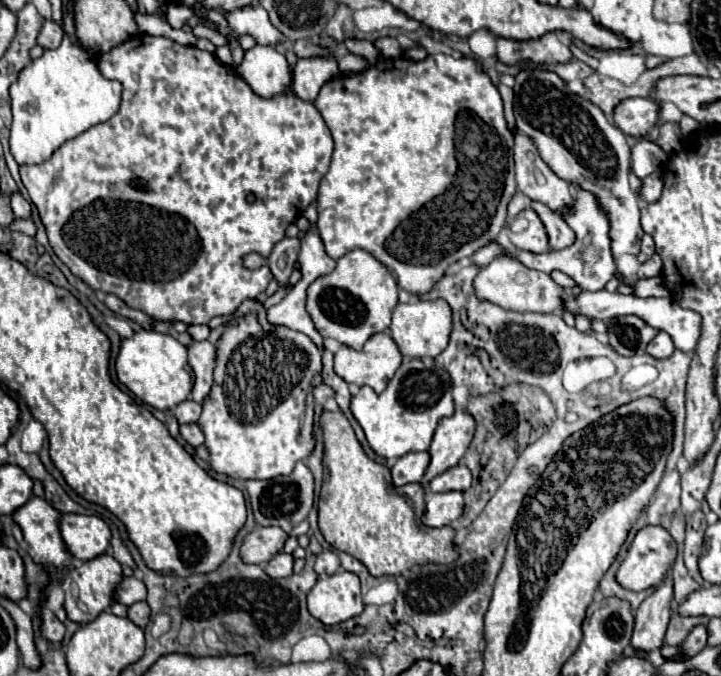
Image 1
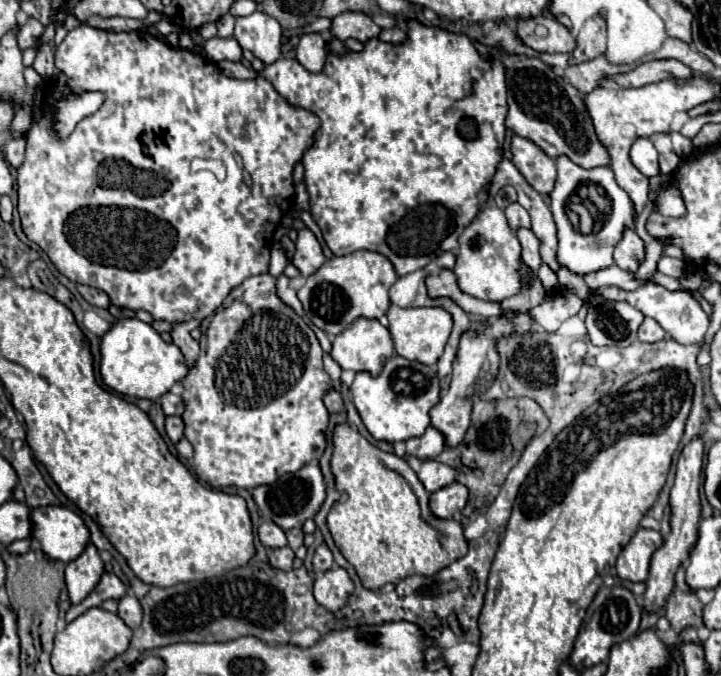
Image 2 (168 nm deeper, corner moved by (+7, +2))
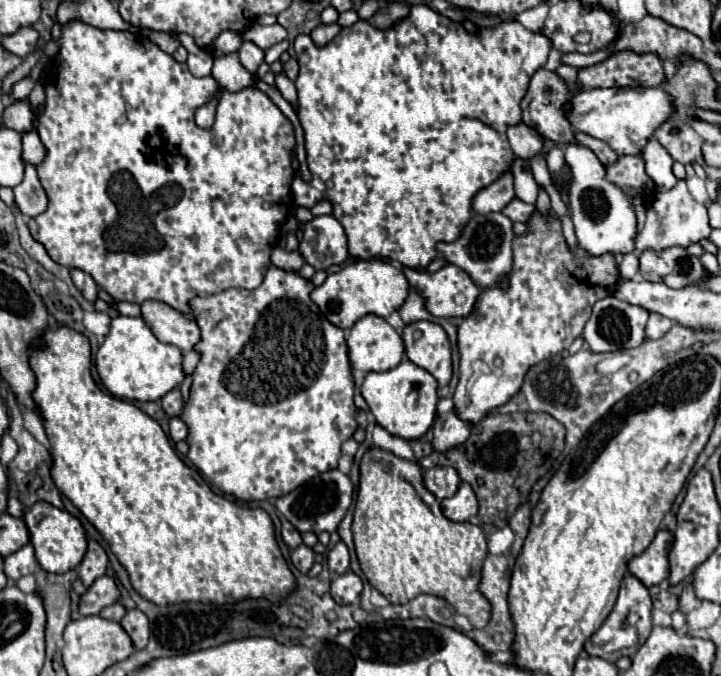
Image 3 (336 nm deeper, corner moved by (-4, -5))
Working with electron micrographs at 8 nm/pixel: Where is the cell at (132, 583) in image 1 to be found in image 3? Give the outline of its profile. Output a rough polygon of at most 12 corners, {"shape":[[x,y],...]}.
{"shape":[[103,575],[81,597],[81,615],[99,615],[121,601],[121,591]]}

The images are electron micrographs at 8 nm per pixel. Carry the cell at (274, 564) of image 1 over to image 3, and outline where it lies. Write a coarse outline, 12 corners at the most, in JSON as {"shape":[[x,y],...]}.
{"shape":[[307,545],[291,551],[291,563],[307,573],[313,565],[313,551]]}

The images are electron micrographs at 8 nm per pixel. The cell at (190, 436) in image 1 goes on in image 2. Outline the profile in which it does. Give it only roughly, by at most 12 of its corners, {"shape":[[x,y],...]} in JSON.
{"shape":[[166,416],[166,434],[174,444],[184,436],[180,416]]}

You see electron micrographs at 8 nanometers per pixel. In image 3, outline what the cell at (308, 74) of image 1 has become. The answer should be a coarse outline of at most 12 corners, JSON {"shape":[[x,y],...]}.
{"shape":[[319,25],[311,39],[317,47],[325,47],[341,27]]}

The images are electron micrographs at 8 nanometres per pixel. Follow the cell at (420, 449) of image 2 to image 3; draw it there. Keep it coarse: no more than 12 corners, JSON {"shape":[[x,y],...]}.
{"shape":[[455,411],[437,417],[431,447],[445,453],[467,441],[471,425]]}

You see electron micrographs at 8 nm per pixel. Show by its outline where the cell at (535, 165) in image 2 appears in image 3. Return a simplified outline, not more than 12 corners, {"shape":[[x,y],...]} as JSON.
{"shape":[[519,123],[507,129],[511,149],[529,161],[543,155],[543,137]]}

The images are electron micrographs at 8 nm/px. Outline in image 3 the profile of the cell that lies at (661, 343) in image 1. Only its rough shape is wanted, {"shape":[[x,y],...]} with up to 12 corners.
{"shape":[[651,313],[647,337],[661,339],[671,327],[671,319]]}

